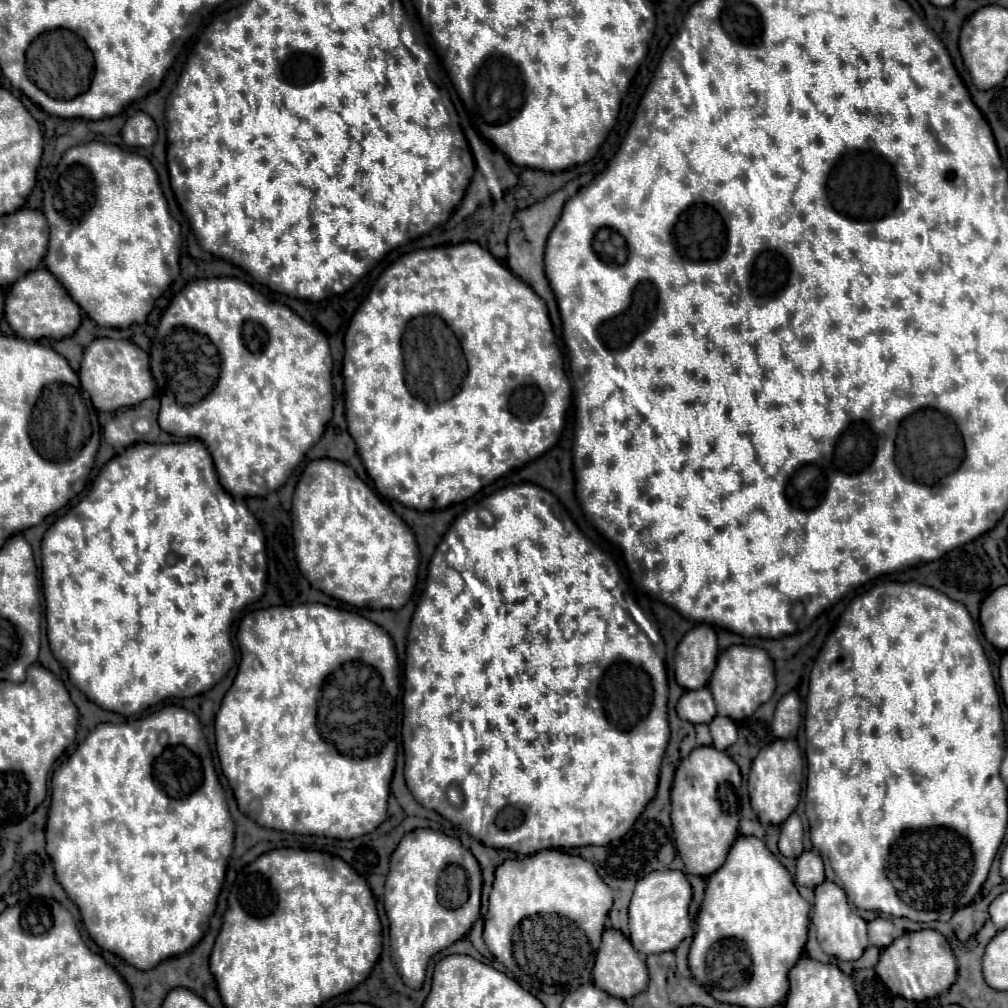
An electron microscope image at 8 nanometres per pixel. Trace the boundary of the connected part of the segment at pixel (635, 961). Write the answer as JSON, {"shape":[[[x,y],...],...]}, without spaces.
{"shape":[[[606,929],[602,935],[602,945],[596,953],[596,963],[594,963],[594,985],[600,987],[602,991],[610,993],[612,997],[630,1001],[638,993],[642,993],[648,985],[648,969],[644,957],[632,947],[632,943],[618,931],[618,929]]]}

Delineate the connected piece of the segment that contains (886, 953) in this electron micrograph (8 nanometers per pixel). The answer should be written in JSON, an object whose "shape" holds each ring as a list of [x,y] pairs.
{"shape":[[[922,929],[922,931],[902,935],[890,947],[882,949],[880,961],[876,965],[876,975],[884,981],[884,985],[894,995],[918,1003],[926,999],[934,999],[946,989],[950,989],[952,983],[956,981],[956,971],[958,971],[956,957],[946,937],[934,929]]]}

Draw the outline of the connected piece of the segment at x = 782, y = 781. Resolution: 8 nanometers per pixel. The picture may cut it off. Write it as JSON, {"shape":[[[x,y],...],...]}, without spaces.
{"shape":[[[776,739],[756,755],[748,777],[748,791],[750,791],[752,809],[758,815],[760,823],[782,825],[782,821],[790,817],[790,813],[796,809],[800,801],[802,777],[804,777],[804,763],[796,739],[790,741]]]}

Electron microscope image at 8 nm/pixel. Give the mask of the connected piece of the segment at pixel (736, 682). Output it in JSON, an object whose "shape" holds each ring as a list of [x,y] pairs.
{"shape":[[[732,645],[718,657],[718,665],[712,673],[708,687],[714,695],[718,715],[730,717],[734,721],[742,721],[742,719],[750,717],[762,703],[766,703],[772,697],[774,687],[776,687],[772,661],[770,661],[768,653],[760,647]]]}

